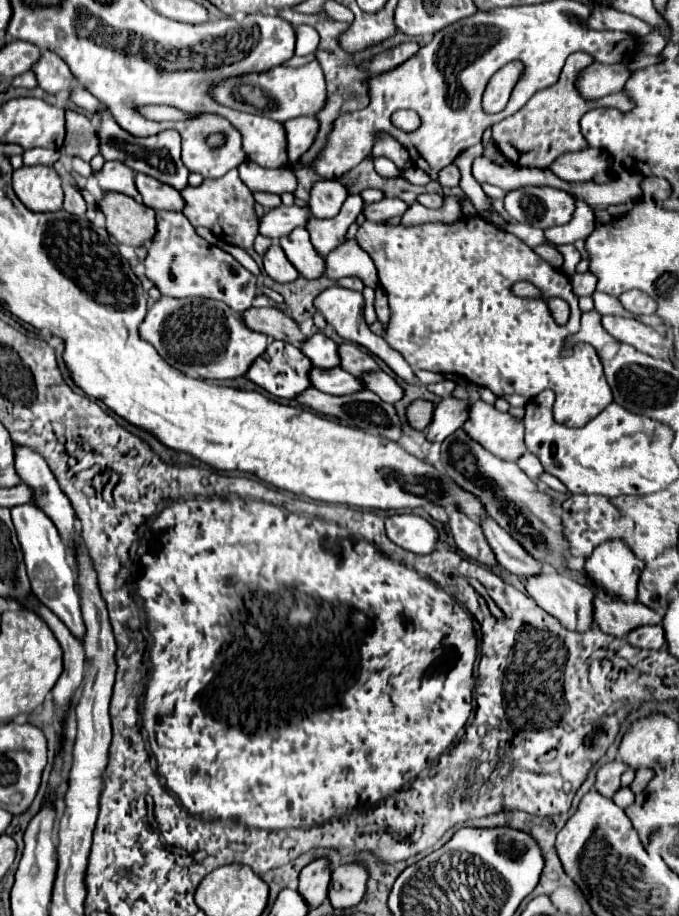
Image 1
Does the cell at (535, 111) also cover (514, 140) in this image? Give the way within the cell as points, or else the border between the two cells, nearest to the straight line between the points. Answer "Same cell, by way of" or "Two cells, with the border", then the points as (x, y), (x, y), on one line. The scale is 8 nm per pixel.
Same cell, by way of (519, 142)

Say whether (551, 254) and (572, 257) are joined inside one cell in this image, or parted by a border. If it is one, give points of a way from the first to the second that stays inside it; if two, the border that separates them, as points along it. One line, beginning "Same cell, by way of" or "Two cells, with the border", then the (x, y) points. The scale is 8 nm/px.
Two cells, with the border (552, 245), (553, 247), (556, 247), (556, 249), (558, 249), (558, 251), (560, 251), (560, 253), (562, 253), (564, 257), (562, 269)

